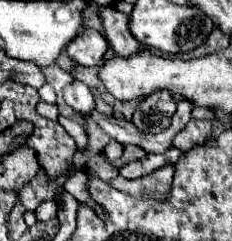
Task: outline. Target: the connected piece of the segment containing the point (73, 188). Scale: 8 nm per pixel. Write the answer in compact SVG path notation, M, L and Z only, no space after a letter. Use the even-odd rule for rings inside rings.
M74 169L67 176L64 188L78 202L82 202L89 207L92 207L102 219L106 219L104 210L90 197L88 190L86 189L86 182L87 175L79 169Z

